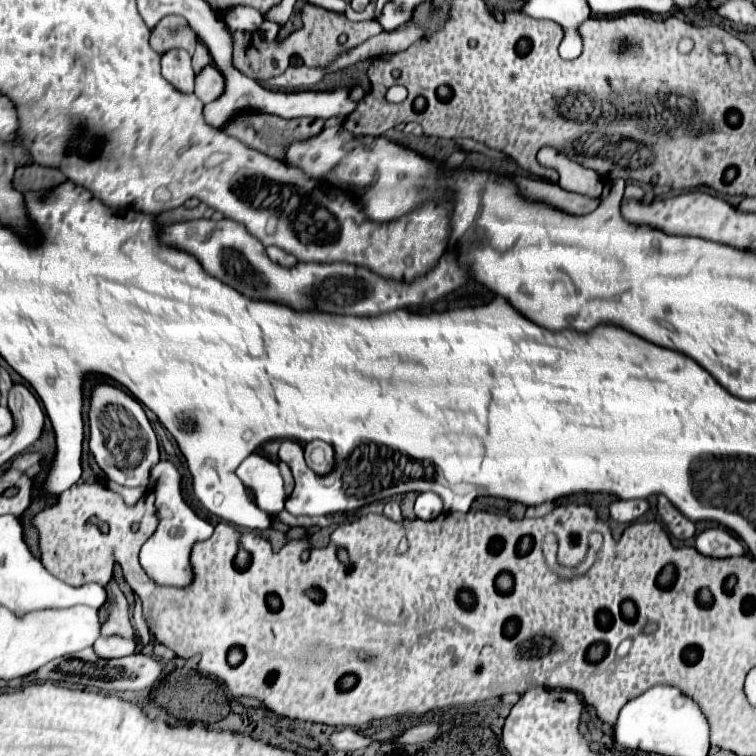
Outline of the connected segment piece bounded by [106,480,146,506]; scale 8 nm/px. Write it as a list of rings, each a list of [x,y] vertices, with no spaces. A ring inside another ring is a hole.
[[[108,480],[106,484],[110,489],[119,492],[122,495],[124,502],[129,506],[134,505],[146,493],[146,489],[142,487],[135,488],[127,487],[125,488],[125,491],[121,491],[121,488],[120,487],[116,488],[114,482],[110,480]]]

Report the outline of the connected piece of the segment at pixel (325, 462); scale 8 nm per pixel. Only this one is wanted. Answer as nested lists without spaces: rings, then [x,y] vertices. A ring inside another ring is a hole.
[[[310,441],[304,445],[304,459],[312,471],[318,475],[334,469],[334,451],[324,441]]]

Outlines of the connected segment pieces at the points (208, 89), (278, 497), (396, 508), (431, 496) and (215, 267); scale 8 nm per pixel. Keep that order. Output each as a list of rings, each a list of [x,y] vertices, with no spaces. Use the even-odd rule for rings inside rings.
[[[206,65],[200,73],[196,73],[194,93],[202,103],[208,103],[218,97],[218,93],[222,93],[222,75],[218,75],[218,69],[214,65]]]
[[[252,453],[240,463],[236,475],[252,493],[260,509],[266,509],[270,515],[276,515],[284,509],[284,501],[286,501],[284,481],[280,477],[276,463],[268,461],[258,453]]]
[[[389,501],[388,503],[386,503],[383,513],[387,518],[395,522],[399,522],[403,519],[400,504],[396,501]]]
[[[420,493],[414,503],[414,513],[418,519],[434,519],[442,513],[442,501],[436,493]]]
[[[196,219],[174,223],[158,229],[158,241],[162,245],[180,249],[198,259],[202,269],[240,291],[250,299],[272,301],[286,305],[294,311],[324,311],[324,313],[346,313],[346,315],[380,315],[388,311],[396,311],[406,305],[418,305],[426,301],[434,301],[436,297],[444,297],[470,281],[470,275],[458,265],[454,253],[446,253],[434,273],[422,277],[422,281],[414,281],[414,285],[398,285],[398,281],[382,281],[382,277],[374,277],[366,273],[366,269],[354,269],[354,265],[322,265],[322,263],[302,263],[296,267],[280,267],[266,255],[264,245],[252,237],[242,225],[230,219]],[[194,225],[196,235],[186,237],[186,229]]]

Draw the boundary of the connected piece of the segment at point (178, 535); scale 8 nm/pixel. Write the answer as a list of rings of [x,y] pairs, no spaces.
[[[160,461],[152,469],[149,482],[154,487],[156,493],[156,517],[158,517],[158,527],[154,535],[142,545],[140,549],[140,565],[146,571],[146,575],[156,583],[164,587],[188,587],[194,581],[194,575],[190,575],[190,551],[194,543],[204,541],[212,535],[214,527],[200,519],[184,501],[180,493],[180,473],[170,461]]]

